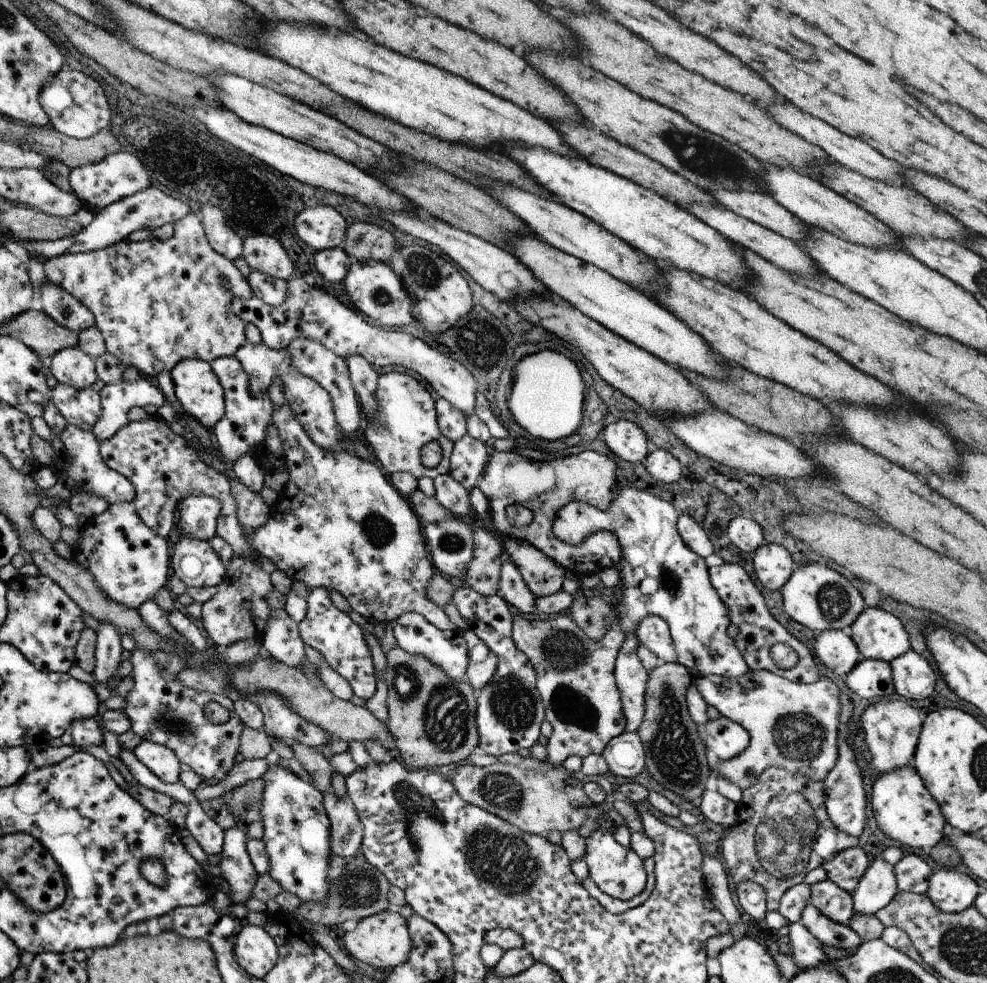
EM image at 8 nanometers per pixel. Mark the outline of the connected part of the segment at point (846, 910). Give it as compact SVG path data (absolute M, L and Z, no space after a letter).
M828 878L811 886L810 902L824 916L844 926L849 926L855 912L852 895Z

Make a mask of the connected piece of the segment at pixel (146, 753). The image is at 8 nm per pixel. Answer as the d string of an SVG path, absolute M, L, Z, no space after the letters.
M142 741L134 750L136 758L165 783L180 782L180 758L173 749L152 741Z

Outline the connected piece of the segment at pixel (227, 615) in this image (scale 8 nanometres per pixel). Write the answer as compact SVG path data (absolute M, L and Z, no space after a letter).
M234 553L232 560L230 560L230 567L227 568L227 574L224 575L223 581L217 585L216 594L201 604L201 618L203 630L215 642L215 646L227 646L243 640L259 640L262 641L263 632L265 631L265 624L269 619L271 609L265 601L265 594L274 591L271 583L271 578L266 573L260 564L256 564L253 557L238 556Z

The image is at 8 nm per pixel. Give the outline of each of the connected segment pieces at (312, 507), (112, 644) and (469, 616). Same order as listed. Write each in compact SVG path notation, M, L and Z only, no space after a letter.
M286 402L280 410L274 410L273 420L277 428L278 436L281 437L282 444L284 445L282 460L284 460L289 470L289 479L281 496L284 503L280 504L279 508L276 508L276 510L280 512L280 516L274 516L274 518L270 516L265 526L256 530L254 536L252 536L253 548L256 550L257 554L259 556L266 556L268 560L272 560L277 570L285 572L293 582L303 582L313 588L334 588L334 590L340 592L340 594L348 600L350 606L360 614L361 619L366 620L370 624L375 621L390 623L391 620L396 620L402 613L415 612L425 616L439 629L455 628L454 624L452 624L451 620L448 618L448 615L443 611L443 608L440 608L427 597L427 586L429 585L430 579L434 576L434 573L436 573L436 570L431 558L428 558L428 552L426 552L427 548L424 548L425 536L422 536L422 526L420 526L416 514L412 512L412 508L408 506L408 502L402 498L402 495L398 494L398 492L388 484L388 480L380 474L380 470L374 466L374 463L360 459L352 450L346 451L345 449L339 449L338 451L323 451L305 432L305 429L298 422L288 402Z
M100 623L95 648L96 666L92 672L98 684L107 683L116 674L122 662L123 648L120 636L114 625Z
M458 582L452 602L472 629L498 657L498 664L491 682L477 692L477 731L479 747L487 755L498 758L502 754L518 752L536 744L545 720L545 706L537 689L537 672L527 656L513 639L515 611L500 595L483 595Z

